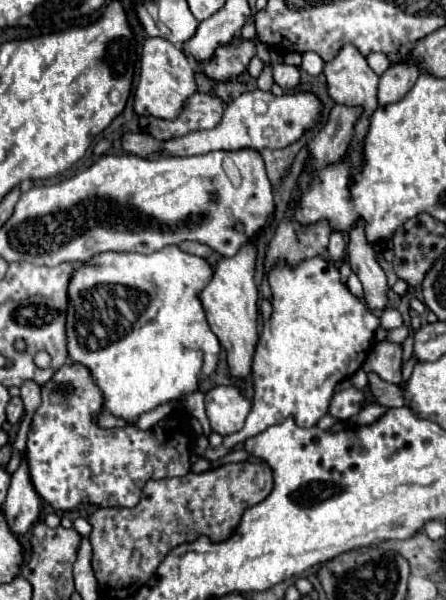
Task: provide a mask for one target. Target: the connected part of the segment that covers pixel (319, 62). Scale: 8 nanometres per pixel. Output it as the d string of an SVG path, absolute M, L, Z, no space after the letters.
M316 52L302 54L302 70L306 70L312 76L318 76L318 74L322 74L322 68L324 68L324 60Z

